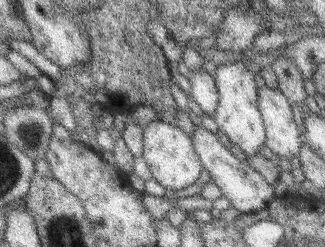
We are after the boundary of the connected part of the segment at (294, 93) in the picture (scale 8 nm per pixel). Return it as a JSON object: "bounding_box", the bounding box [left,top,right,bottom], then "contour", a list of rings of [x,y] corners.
{"bounding_box":[270,55,306,105],"contour":[[[279,55],[270,66],[275,74],[276,89],[290,103],[303,105],[306,94],[303,91],[302,77],[299,74],[299,70],[291,63],[291,60],[283,55]]]}

